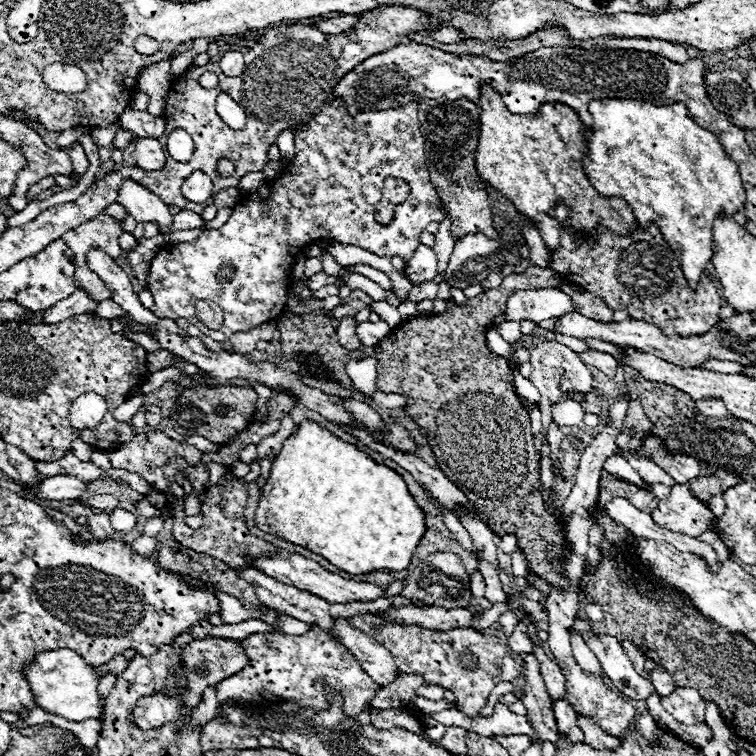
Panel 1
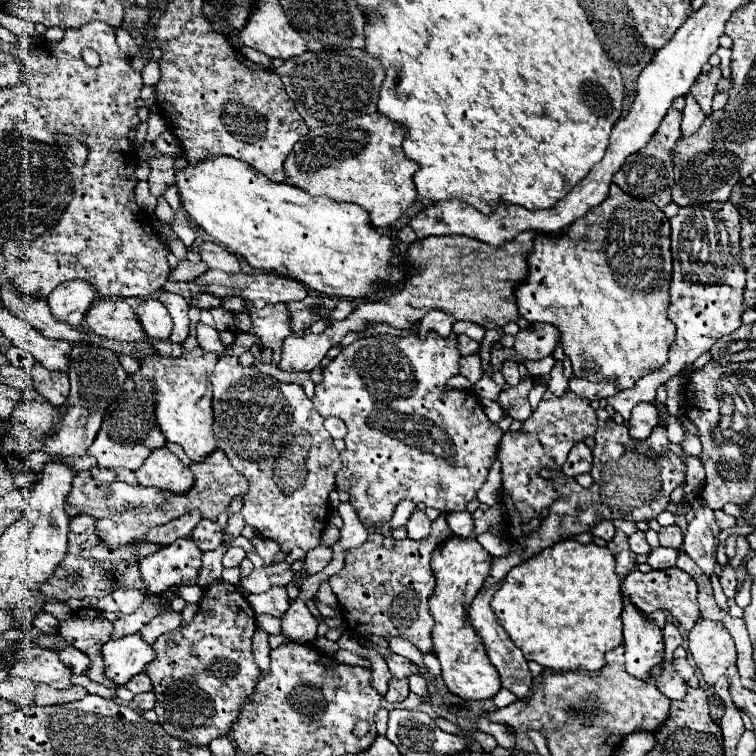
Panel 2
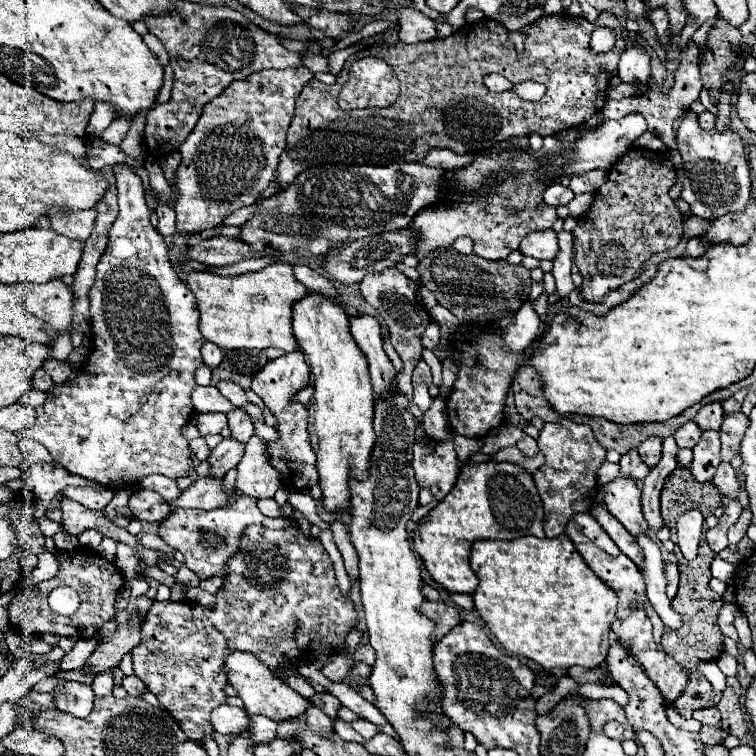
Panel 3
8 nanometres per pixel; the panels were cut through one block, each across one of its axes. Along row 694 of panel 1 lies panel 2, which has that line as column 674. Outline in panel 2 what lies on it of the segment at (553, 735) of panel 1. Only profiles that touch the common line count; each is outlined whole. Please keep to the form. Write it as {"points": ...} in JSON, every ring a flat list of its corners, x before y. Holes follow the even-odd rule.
{"points":[[672,524,672,526,666,526,658,532,658,540,660,540,660,546,666,546,666,548,676,548,680,550,682,548,682,530]]}

